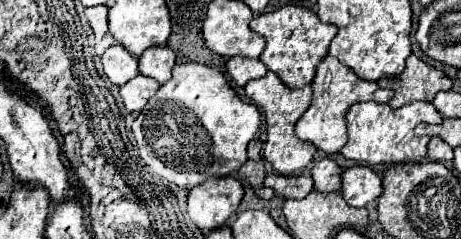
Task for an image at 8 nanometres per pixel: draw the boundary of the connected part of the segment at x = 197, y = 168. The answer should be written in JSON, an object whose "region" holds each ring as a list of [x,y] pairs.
{"region":[[[167,45],[149,47],[139,57],[141,75],[153,77],[161,85],[167,81],[133,121],[133,135],[143,161],[153,173],[185,189],[201,185],[209,177],[235,175],[247,161],[249,141],[259,131],[259,109],[253,103],[243,103],[217,69],[199,63],[183,63],[175,65],[175,69],[173,65],[175,53]]]}

